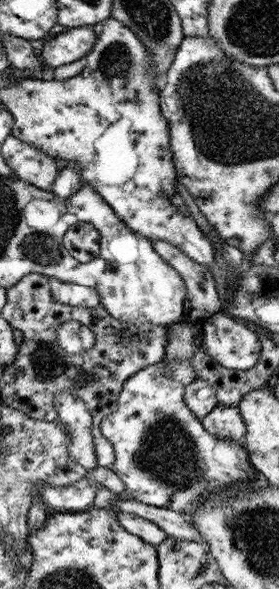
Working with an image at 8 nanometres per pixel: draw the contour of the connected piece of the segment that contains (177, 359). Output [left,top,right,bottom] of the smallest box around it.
[100,323,256,514]

